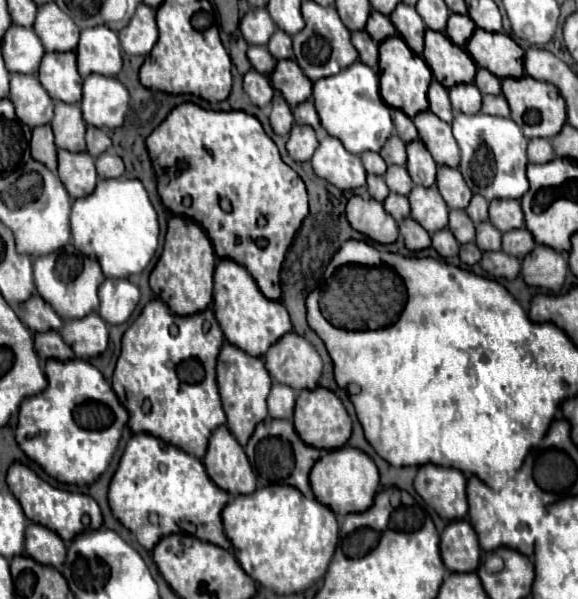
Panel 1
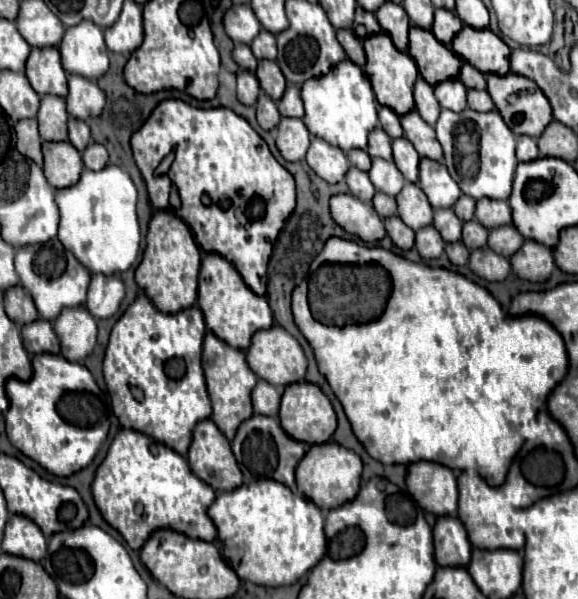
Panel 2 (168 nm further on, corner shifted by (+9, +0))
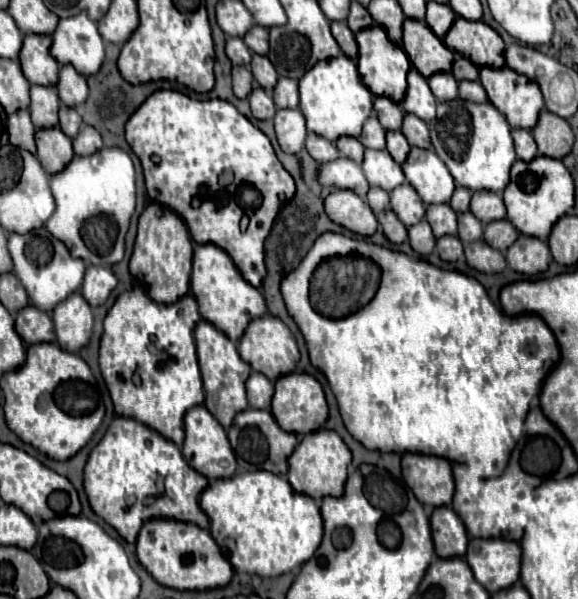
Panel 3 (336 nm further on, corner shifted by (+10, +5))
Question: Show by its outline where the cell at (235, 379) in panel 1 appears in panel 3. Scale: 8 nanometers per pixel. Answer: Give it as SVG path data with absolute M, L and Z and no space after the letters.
M201 319L195 327L195 343L197 343L197 359L205 389L205 407L209 413L221 423L223 429L229 429L229 423L233 423L233 417L247 409L247 395L245 395L245 381L251 373L249 363L245 363L239 357L237 345L221 331L217 331L209 321Z

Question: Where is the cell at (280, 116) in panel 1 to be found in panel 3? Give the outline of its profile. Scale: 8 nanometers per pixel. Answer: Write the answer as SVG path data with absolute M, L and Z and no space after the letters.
M255 83L251 95L249 95L249 101L251 101L251 111L253 111L253 117L257 119L273 119L273 115L277 113L277 107L273 103L273 99Z

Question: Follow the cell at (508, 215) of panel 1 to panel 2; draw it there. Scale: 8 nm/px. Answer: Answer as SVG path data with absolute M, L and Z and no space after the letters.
M480 198L476 202L476 220L488 230L498 228L498 226L510 226L512 224L510 204L506 200Z

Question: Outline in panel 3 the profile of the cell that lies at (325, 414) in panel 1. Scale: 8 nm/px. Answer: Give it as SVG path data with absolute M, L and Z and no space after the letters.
M289 373L289 375L281 377L275 383L275 395L273 395L271 407L273 407L271 413L277 419L279 427L289 433L299 433L299 435L319 431L329 417L329 407L327 407L325 393L323 393L319 381L307 373Z

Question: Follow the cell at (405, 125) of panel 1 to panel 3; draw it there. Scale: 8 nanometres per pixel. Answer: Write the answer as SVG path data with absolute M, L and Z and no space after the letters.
M375 97L373 99L373 109L381 121L381 125L389 131L389 129L401 129L401 121L403 121L403 109L393 103L387 97Z

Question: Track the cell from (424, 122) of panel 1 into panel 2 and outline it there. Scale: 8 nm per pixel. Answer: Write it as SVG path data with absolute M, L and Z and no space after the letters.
M410 110L406 116L402 116L402 128L404 128L404 136L412 142L412 146L420 156L438 162L442 160L442 146L436 140L434 128L426 124L416 110Z

